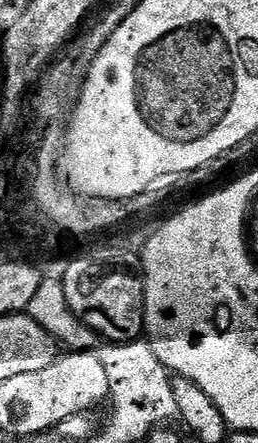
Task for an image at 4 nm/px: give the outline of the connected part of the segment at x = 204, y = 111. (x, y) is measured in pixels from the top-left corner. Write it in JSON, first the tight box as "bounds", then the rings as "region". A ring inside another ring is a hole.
{"bounds":[132,19,239,147],"region":[[[209,19],[180,24],[147,43],[135,56],[132,72],[132,102],[146,133],[150,132],[154,139],[163,139],[163,143],[175,143],[175,147],[191,147],[191,143],[203,143],[207,135],[215,135],[223,127],[223,119],[231,115],[231,107],[235,107],[238,98],[239,75],[235,65],[239,65],[239,57],[235,55],[235,47],[239,49]]]}

